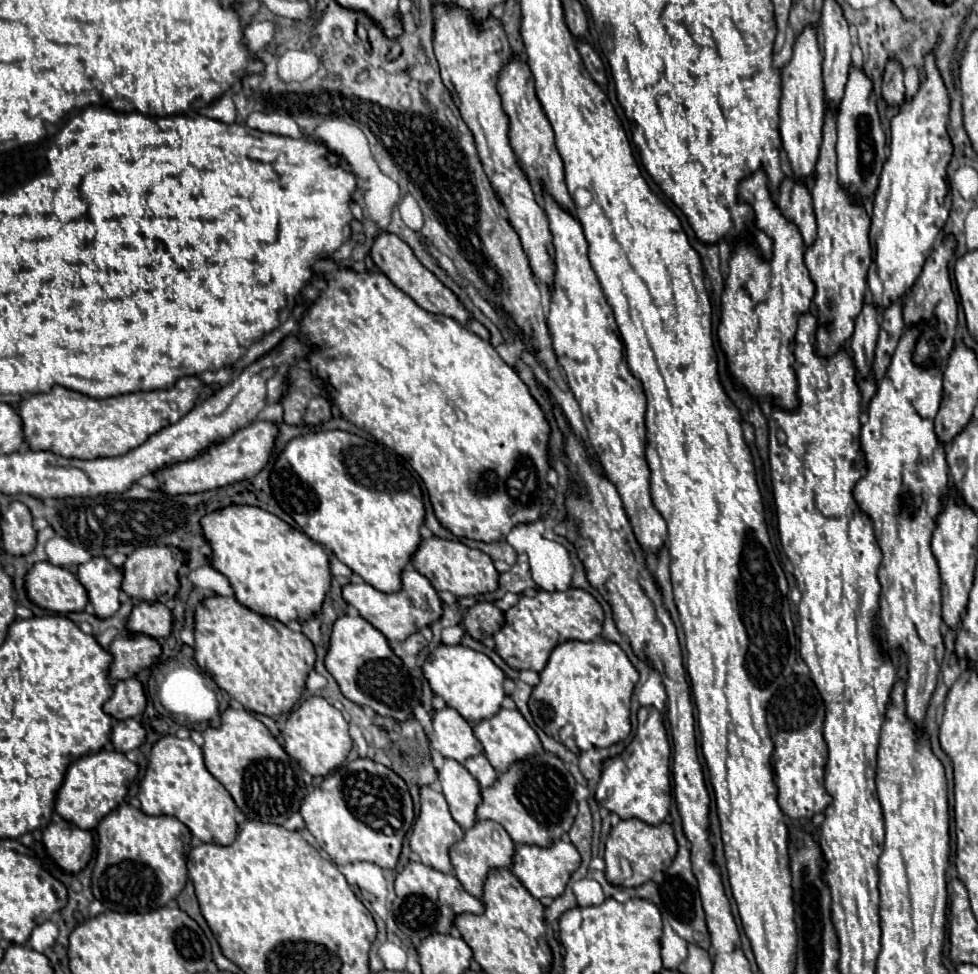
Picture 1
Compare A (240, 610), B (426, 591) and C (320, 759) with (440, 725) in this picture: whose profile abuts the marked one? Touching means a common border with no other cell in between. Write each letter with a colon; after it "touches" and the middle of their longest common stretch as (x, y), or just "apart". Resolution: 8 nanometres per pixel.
A: apart
B: apart
C: apart

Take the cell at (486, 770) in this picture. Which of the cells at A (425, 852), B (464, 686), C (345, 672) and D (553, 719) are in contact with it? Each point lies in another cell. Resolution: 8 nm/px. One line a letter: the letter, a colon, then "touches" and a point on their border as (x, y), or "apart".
A: apart
B: apart
C: apart
D: apart

